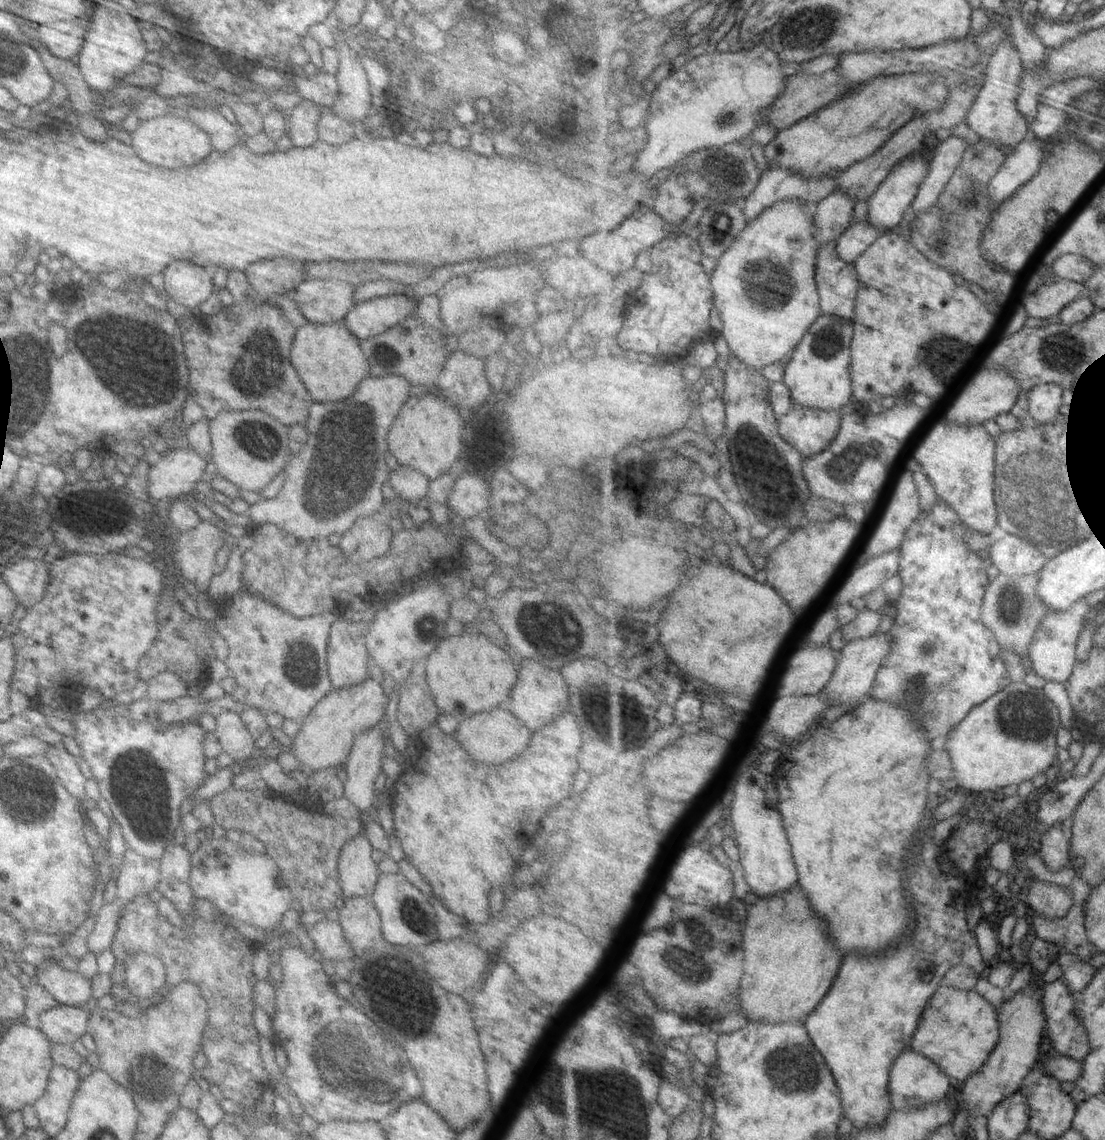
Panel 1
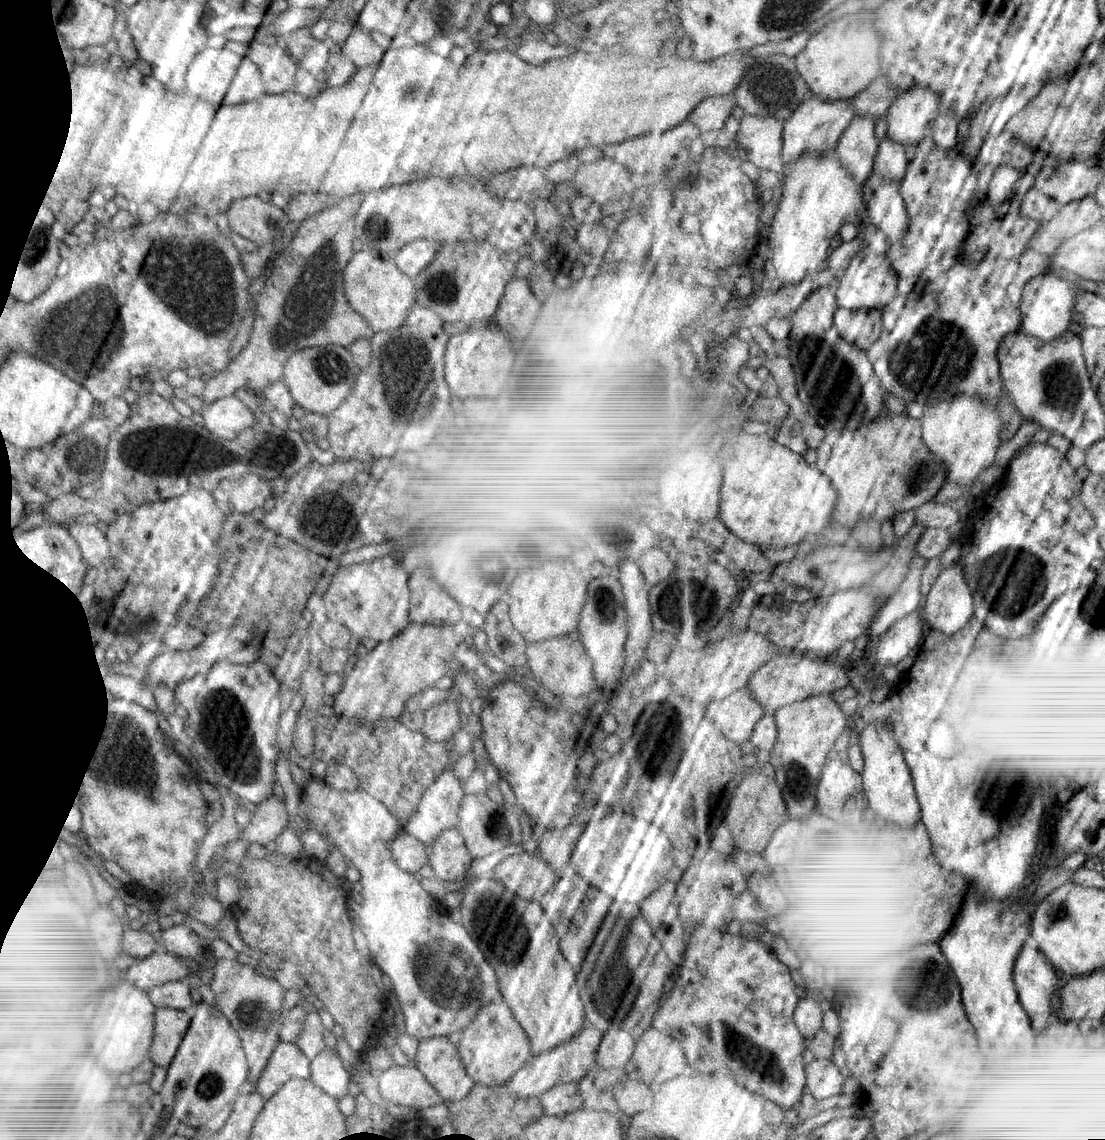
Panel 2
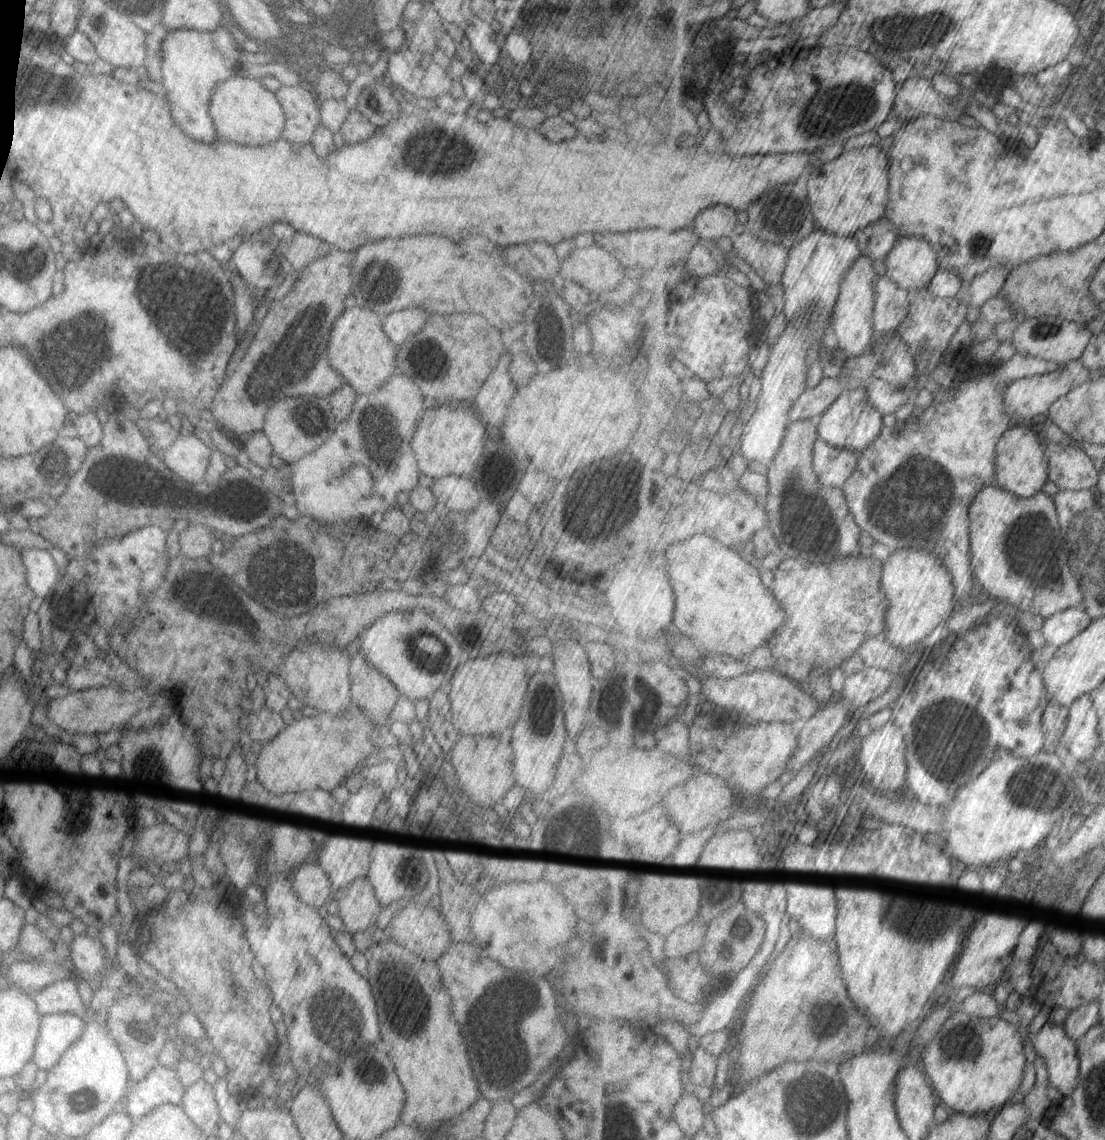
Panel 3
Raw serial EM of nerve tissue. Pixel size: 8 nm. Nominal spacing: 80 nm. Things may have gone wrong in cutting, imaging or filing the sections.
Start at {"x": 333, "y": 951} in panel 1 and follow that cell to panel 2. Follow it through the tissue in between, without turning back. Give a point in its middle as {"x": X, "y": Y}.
{"x": 406, "y": 851}

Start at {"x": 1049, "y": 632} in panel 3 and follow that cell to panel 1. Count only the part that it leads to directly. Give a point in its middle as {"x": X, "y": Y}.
{"x": 1015, "y": 557}

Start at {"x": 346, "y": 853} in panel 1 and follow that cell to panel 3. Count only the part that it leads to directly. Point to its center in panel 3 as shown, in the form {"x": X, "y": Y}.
{"x": 346, "y": 853}

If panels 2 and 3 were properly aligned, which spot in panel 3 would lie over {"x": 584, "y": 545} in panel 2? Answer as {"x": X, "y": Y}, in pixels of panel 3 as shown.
{"x": 535, "y": 635}

